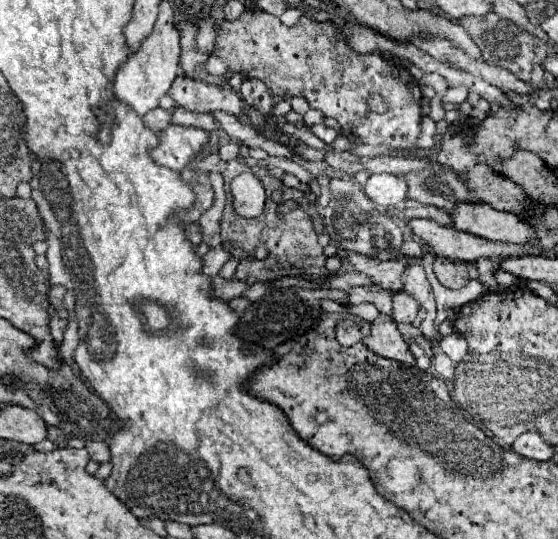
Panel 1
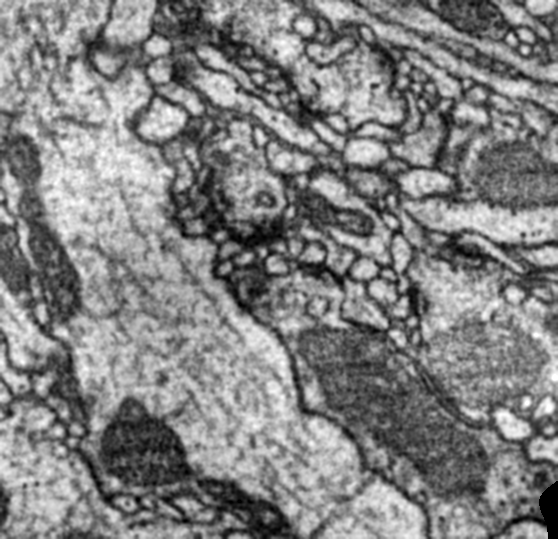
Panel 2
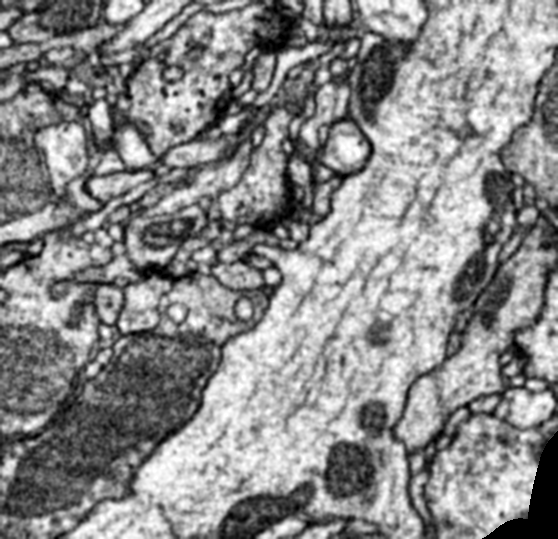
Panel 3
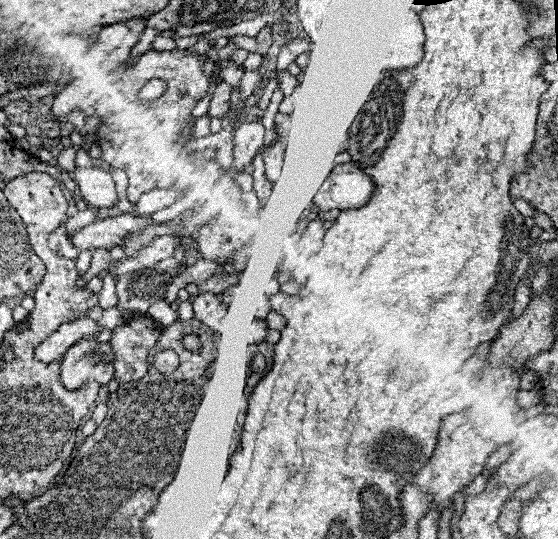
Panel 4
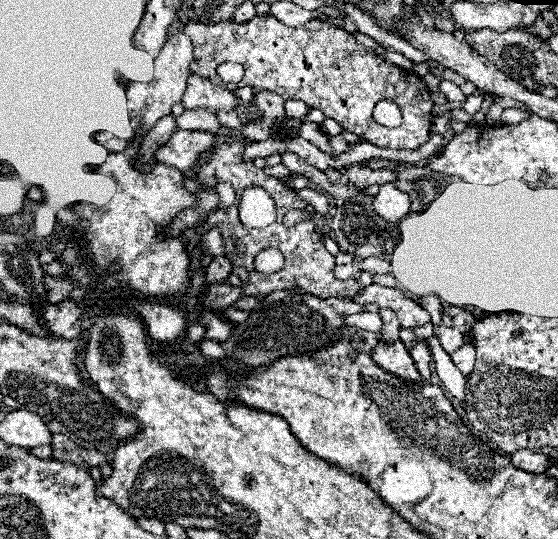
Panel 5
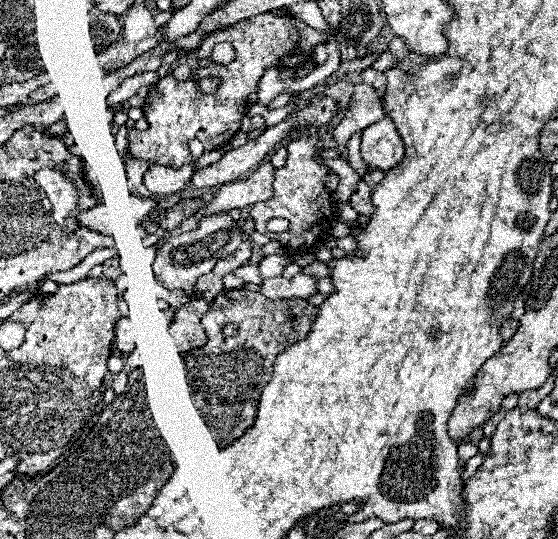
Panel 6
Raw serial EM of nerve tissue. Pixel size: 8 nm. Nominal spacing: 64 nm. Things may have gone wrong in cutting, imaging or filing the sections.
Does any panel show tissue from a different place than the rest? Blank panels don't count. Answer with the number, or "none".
none

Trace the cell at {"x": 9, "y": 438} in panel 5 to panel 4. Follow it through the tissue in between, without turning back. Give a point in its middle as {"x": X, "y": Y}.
{"x": 551, "y": 434}

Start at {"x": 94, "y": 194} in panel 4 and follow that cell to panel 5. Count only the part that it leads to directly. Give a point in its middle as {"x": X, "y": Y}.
{"x": 391, "y": 204}

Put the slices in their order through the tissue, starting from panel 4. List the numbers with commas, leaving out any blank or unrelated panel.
4, 3, 6, 2, 1, 5

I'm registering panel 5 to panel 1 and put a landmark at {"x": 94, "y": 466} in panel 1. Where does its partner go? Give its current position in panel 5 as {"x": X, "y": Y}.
{"x": 98, "y": 470}

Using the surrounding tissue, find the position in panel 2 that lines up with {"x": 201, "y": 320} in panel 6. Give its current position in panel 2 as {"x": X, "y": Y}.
{"x": 348, "y": 291}

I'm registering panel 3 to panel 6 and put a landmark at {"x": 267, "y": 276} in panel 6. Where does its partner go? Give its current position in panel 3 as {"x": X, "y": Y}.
{"x": 226, "y": 264}

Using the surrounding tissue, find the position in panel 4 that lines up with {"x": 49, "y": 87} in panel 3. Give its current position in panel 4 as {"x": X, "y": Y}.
{"x": 12, "y": 141}

